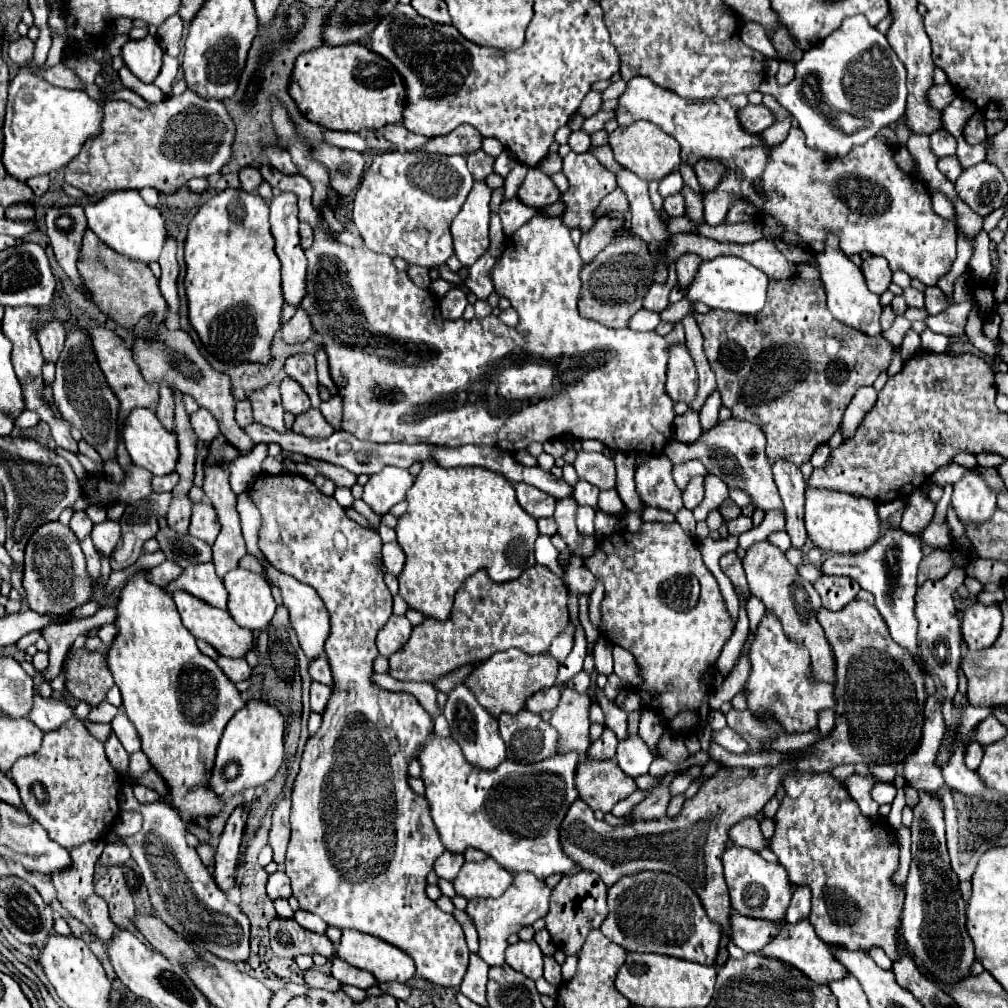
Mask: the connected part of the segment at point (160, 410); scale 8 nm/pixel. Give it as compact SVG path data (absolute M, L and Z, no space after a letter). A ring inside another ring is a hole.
M166 384L160 386L160 402L156 406L156 416L166 430L174 430L174 396Z

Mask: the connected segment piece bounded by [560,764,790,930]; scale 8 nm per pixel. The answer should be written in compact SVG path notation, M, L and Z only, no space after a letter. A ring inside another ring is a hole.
M762 766L762 768L720 768L716 776L712 776L710 780L706 780L706 784L702 784L702 788L698 790L698 794L694 798L688 798L682 806L682 810L670 818L670 816L662 816L660 820L636 820L632 824L626 826L610 826L606 822L596 820L594 812L588 808L588 804L584 804L580 798L568 808L562 824L560 824L560 844L564 848L564 852L568 852L568 856L572 856L572 860L576 860L576 864L580 864L582 870L588 872L596 872L604 884L610 888L616 880L620 880L626 874L634 874L634 872L642 872L642 870L664 870L670 872L674 876L678 876L680 880L684 880L702 900L708 916L718 922L724 930L730 924L730 898L728 898L728 886L724 882L724 874L722 874L722 854L726 850L726 842L728 842L728 828L732 828L734 824L738 824L740 820L748 818L748 816L756 816L764 804L774 796L774 792L780 786L780 778L790 772L788 766Z

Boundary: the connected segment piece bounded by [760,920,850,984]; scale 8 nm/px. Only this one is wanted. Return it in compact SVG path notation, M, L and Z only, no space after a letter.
M800 920L798 924L784 924L780 928L780 932L774 936L774 940L770 944L766 944L764 950L760 950L760 954L798 968L802 974L806 974L816 984L830 984L834 980L842 980L844 976L850 976L848 968L844 968L840 964L840 960L836 960L836 956L832 956L832 948L828 944L824 944L820 940L820 936L816 936L816 932L812 930L812 924L808 920Z

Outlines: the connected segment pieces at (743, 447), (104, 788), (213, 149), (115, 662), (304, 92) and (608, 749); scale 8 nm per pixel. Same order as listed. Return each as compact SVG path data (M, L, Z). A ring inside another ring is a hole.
M730 418L728 422L718 424L710 432L702 434L690 446L672 440L664 448L664 454L674 464L682 464L682 462L688 462L688 460L700 460L710 470L710 474L716 474L718 478L722 478L728 486L738 486L746 494L750 494L754 504L760 506L762 510L782 508L782 500L780 500L780 496L776 492L776 484L772 480L772 470L770 470L764 446L766 446L766 438L764 438L760 426L756 426L752 422Z
M68 720L62 728L46 732L40 750L16 760L10 776L20 790L26 812L66 850L100 840L112 830L112 822L120 810L118 792L122 776L110 766L104 744L80 720Z
M186 90L180 96L168 96L160 104L152 104L146 110L140 110L128 102L104 102L104 122L102 134L94 140L88 140L82 152L64 168L64 180L86 194L102 194L126 188L156 188L162 194L172 194L186 186L190 178L208 178L222 170L230 160L230 148L234 142L234 122L226 114L226 108L220 100L208 100L196 96L196 92Z
M144 572L134 574L126 582L116 608L118 636L108 650L108 668L114 676L116 686L120 688L120 694L124 696L124 710L130 722L136 726L142 742L142 752L166 782L166 802L188 820L196 820L198 816L216 816L224 808L224 802L212 792L212 788L208 788L208 778L212 776L212 764L216 758L220 736L230 718L240 708L244 708L246 702L242 700L236 686L224 676L224 672L220 672L218 664L198 650L194 636L182 626L172 596L164 592L164 588L150 584Z
M346 44L346 46L320 46L308 52L302 52L292 70L292 80L288 84L288 94L294 98L298 110L314 124L328 128L328 130L340 130L340 132L360 132L360 130L380 130L386 124L396 124L402 120L404 112L404 100L406 90L402 84L400 74L388 60L382 60L382 56L376 56L370 48L362 44Z
M604 728L602 736L590 746L588 758L596 758L596 760L614 758L614 754L616 754L616 744L618 744L616 734L614 734L610 728Z

